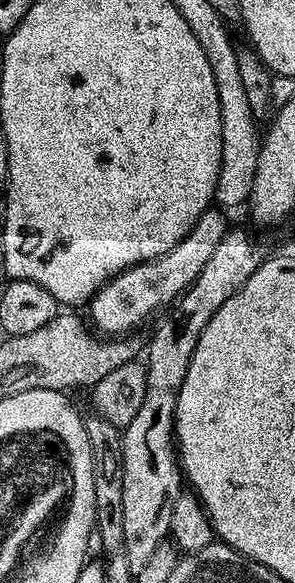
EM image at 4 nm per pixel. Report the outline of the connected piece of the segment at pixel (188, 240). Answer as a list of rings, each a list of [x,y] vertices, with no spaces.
[[[215,211],[204,212],[186,234],[186,238],[178,242],[178,246],[174,246],[174,250],[170,250],[156,260],[148,260],[145,264],[136,264],[133,268],[127,268],[125,272],[120,272],[102,285],[86,308],[86,311],[92,315],[91,327],[105,337],[124,338],[129,334],[136,334],[136,331],[155,312],[163,313],[169,306],[175,305],[198,278],[198,274],[202,274],[206,262],[210,262],[214,250],[228,233],[229,221],[224,221],[219,216],[221,213]]]

